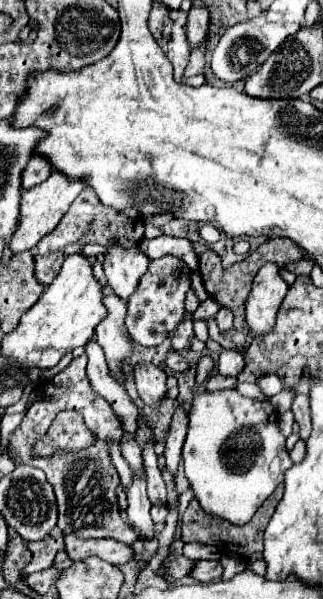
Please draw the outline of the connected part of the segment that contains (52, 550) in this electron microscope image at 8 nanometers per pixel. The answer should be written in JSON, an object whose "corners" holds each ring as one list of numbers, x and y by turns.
{"corners":[[46,537,42,541,28,543,28,549,32,551,32,561,30,561,30,565,26,565,26,569,22,569,22,573,24,575,30,575,30,573,36,573,36,571,42,571,42,569,52,567,54,555,62,547,64,547,62,539,54,539,54,537]]}

